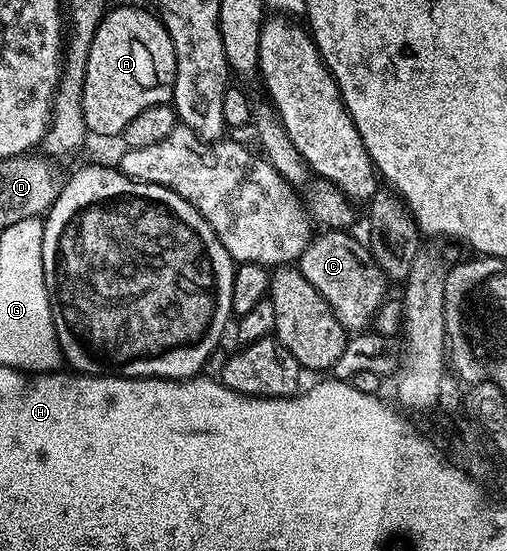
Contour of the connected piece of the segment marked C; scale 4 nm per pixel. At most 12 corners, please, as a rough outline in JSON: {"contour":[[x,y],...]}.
{"contour":[[323,229],[297,260],[344,331],[362,332],[388,298],[371,252]]}

